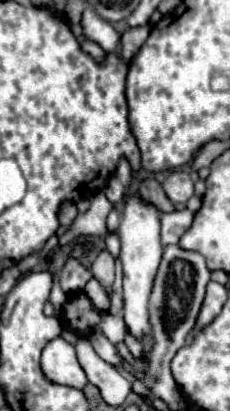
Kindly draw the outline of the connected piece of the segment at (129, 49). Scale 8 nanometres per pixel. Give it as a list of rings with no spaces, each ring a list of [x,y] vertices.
[[[141,25],[141,27],[133,27],[133,29],[127,29],[123,35],[121,35],[121,45],[123,45],[123,61],[129,63],[137,53],[139,53],[139,47],[147,41],[151,33],[151,25]]]

